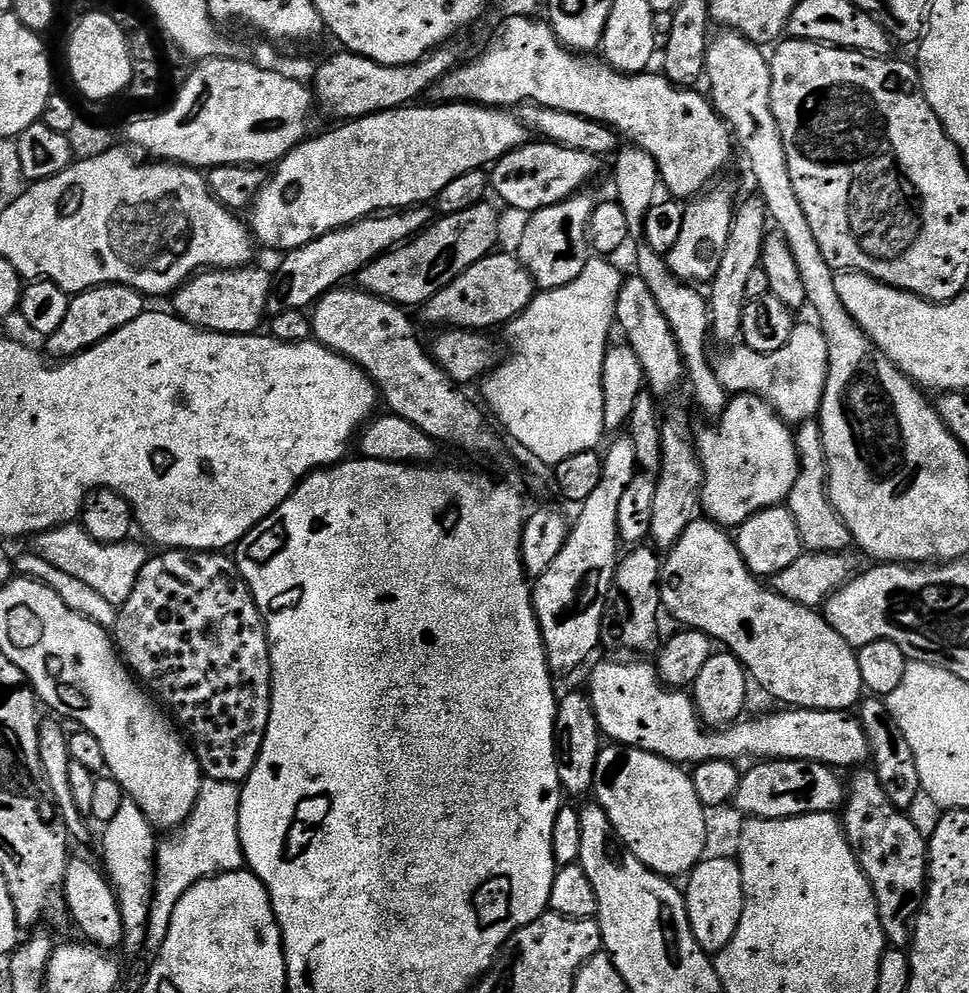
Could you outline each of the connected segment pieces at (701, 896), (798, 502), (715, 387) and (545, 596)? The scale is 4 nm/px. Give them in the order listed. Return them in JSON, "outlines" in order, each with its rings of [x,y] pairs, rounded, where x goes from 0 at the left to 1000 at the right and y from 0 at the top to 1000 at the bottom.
{"outlines":[[[[725,865],[710,879],[708,889],[710,894],[705,895],[706,911],[710,917],[712,937],[727,959],[741,961],[753,953],[753,945],[757,945],[762,928],[766,928],[768,889],[763,869],[759,865]]],[[[842,425],[827,427],[820,432],[821,456],[826,462],[826,476],[819,485],[819,493],[815,493],[811,505],[813,517],[824,529],[827,549],[834,556],[874,557],[881,545],[877,534],[863,517],[863,512],[854,501],[854,468],[850,465],[850,446],[846,436],[846,428]]],[[[666,242],[659,243],[656,252],[656,270],[667,288],[666,293],[679,305],[679,310],[692,328],[698,347],[706,360],[708,381],[712,385],[719,409],[729,418],[741,421],[747,415],[753,397],[741,385],[738,370],[729,356],[729,342],[732,342],[734,335],[734,313],[730,299],[725,295],[723,297],[717,287],[699,279],[690,270],[688,261]]],[[[640,437],[633,443],[636,444],[621,455],[620,485],[598,509],[599,521],[589,529],[586,545],[580,550],[576,562],[572,562],[549,588],[551,618],[555,622],[566,673],[574,683],[605,668],[623,640],[623,617],[634,595],[636,573],[642,560],[638,510],[642,496],[658,474],[658,457],[654,457],[652,442]]]]}

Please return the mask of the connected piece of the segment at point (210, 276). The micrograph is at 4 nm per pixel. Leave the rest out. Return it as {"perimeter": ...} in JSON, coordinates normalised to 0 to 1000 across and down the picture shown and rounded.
{"perimeter":[[[265,267],[241,271],[220,271],[203,275],[192,282],[176,299],[176,313],[193,326],[216,334],[233,334],[237,338],[254,338],[273,325],[272,313],[279,310],[277,298],[281,289],[279,274]]]}

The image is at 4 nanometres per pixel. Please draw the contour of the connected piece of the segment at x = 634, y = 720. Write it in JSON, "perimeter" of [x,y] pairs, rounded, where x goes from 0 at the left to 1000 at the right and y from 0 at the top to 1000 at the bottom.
{"perimeter":[[[648,663],[648,665],[643,669],[640,665],[627,665],[624,669],[619,669],[611,677],[611,682],[607,685],[607,692],[605,692],[605,697],[607,701],[610,702],[610,707],[613,715],[613,719],[616,723],[616,731],[619,733],[620,738],[624,742],[627,741],[628,746],[635,747],[637,750],[646,753],[662,753],[668,757],[674,757],[676,761],[681,761],[685,765],[691,765],[695,769],[700,769],[703,771],[717,771],[719,769],[728,769],[731,765],[754,765],[759,766],[760,761],[780,761],[776,763],[787,763],[788,765],[839,765],[845,769],[853,769],[856,773],[862,773],[864,775],[883,775],[889,771],[895,770],[897,768],[900,756],[898,755],[898,747],[894,743],[894,739],[890,735],[886,724],[880,723],[879,725],[874,716],[869,717],[849,717],[843,713],[817,713],[816,715],[805,715],[809,717],[801,717],[798,721],[788,721],[785,725],[776,725],[773,729],[768,729],[769,727],[761,728],[759,731],[752,732],[750,735],[736,735],[730,732],[725,725],[722,724],[721,719],[718,717],[718,710],[715,709],[713,700],[706,695],[695,695],[688,691],[683,691],[681,688],[681,681],[678,680],[676,672],[672,668],[664,669],[664,664],[660,663]]]}

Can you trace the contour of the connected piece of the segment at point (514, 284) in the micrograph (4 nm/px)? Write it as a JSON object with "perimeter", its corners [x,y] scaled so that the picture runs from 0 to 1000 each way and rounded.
{"perimeter":[[[509,254],[492,263],[452,293],[433,312],[437,322],[451,330],[477,330],[480,332],[506,332],[508,328],[521,327],[546,307],[553,295],[553,289],[547,276],[539,268],[536,259],[529,255]]]}

